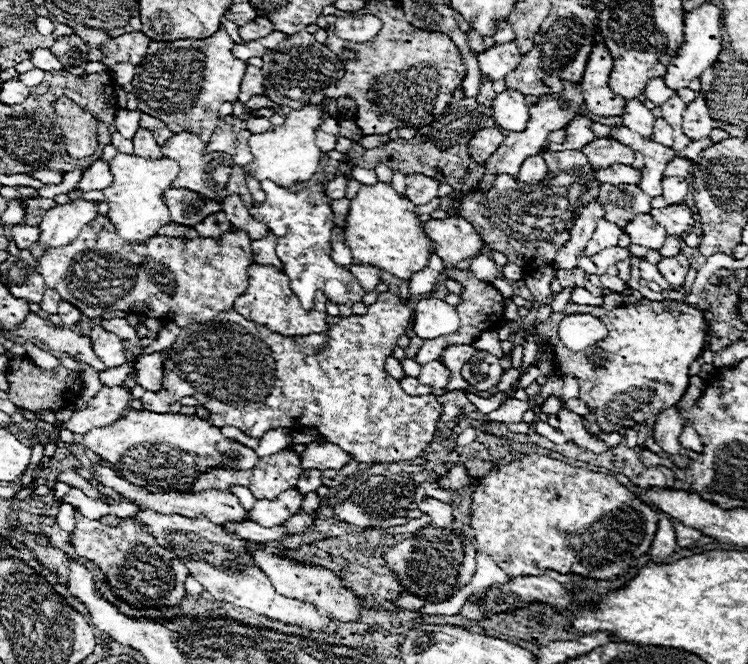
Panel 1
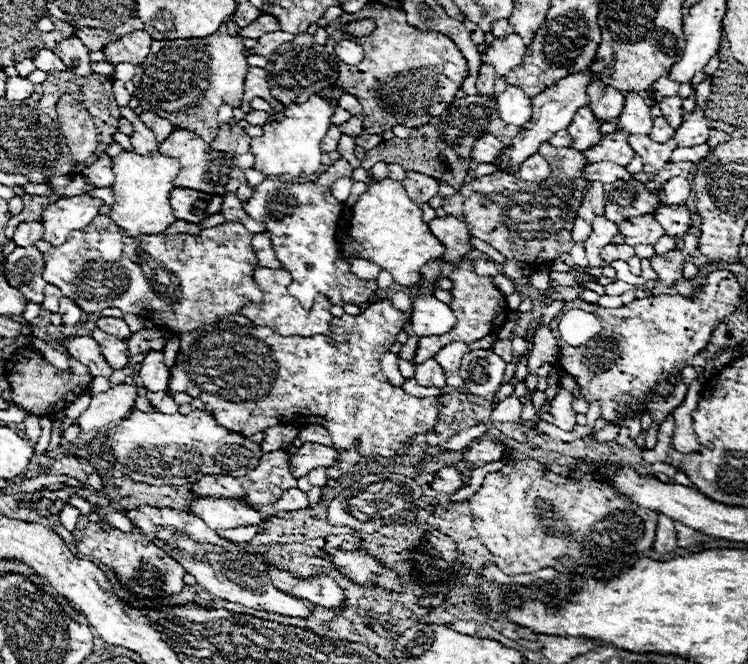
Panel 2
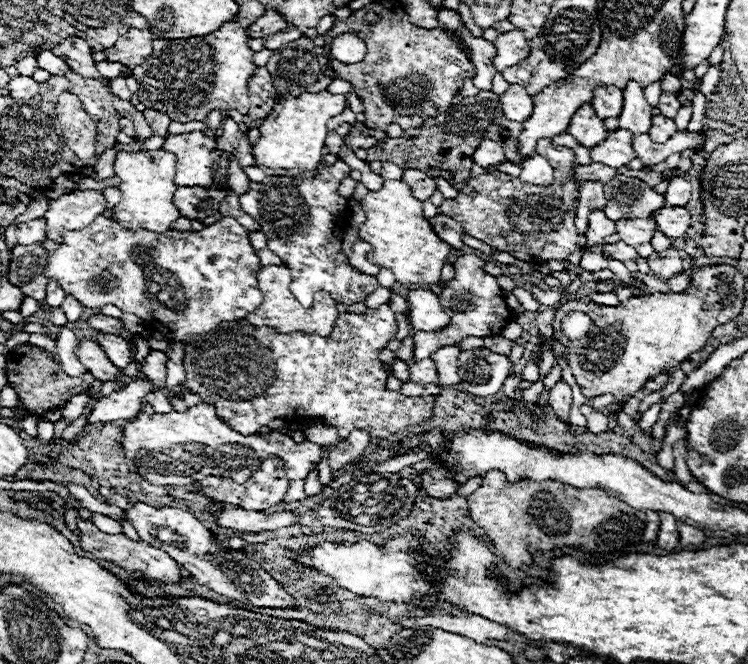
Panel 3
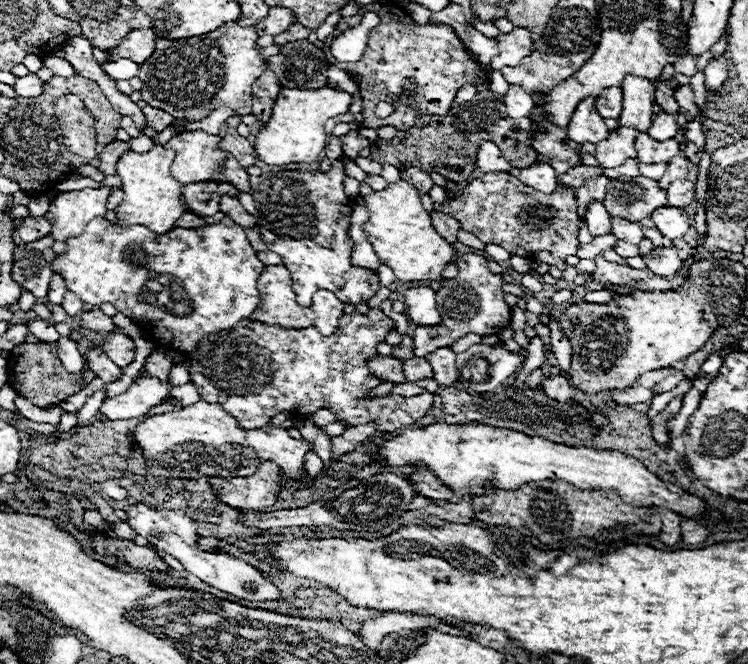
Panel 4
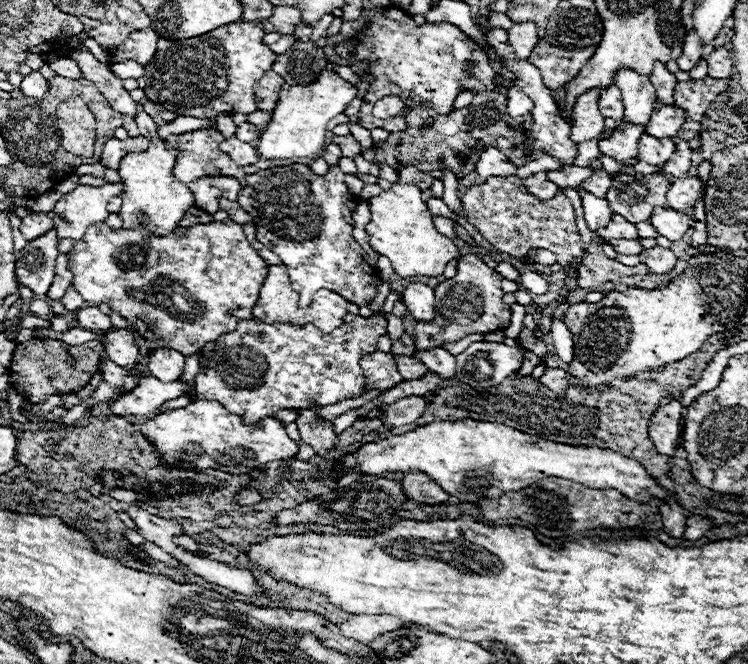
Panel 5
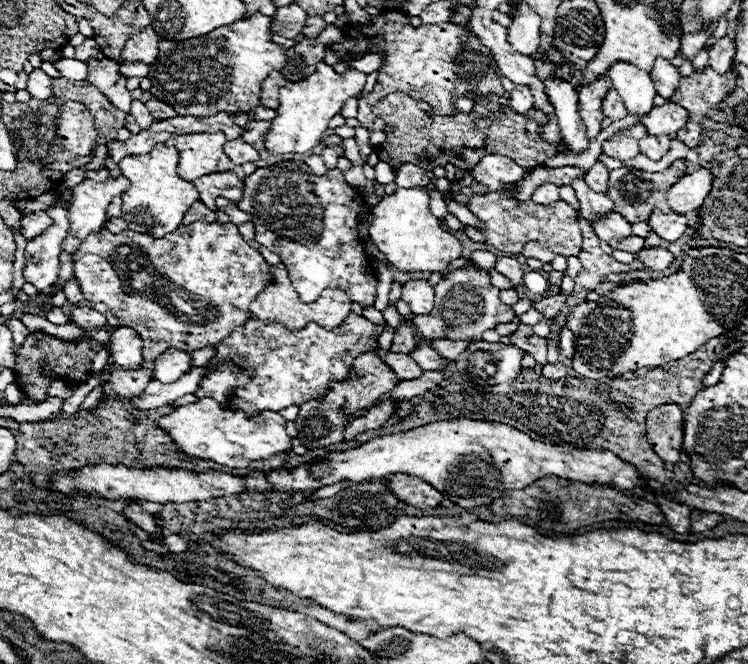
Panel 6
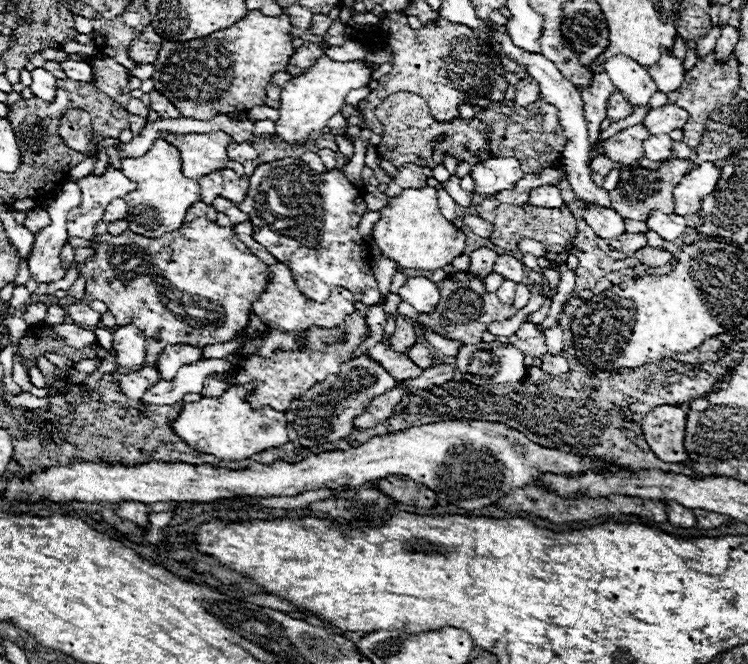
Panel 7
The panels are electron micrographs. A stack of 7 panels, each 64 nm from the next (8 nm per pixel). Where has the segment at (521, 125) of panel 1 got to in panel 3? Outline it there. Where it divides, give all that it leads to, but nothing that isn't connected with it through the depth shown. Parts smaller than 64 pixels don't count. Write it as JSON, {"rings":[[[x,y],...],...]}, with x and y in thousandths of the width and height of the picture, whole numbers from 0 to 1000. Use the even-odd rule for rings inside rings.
{"rings":[[[682,130],[671,145],[668,145],[668,160],[671,169],[679,181],[687,184],[703,184],[711,175],[711,145],[698,136],[698,130]]]}

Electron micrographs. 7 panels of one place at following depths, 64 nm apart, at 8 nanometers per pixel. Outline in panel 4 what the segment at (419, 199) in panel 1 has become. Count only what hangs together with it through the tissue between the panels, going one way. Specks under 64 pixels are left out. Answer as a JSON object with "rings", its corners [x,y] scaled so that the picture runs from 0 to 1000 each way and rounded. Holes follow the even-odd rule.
{"rings":[[[545,253],[545,256],[540,256],[540,259],[537,259],[537,271],[540,271],[540,274],[548,274],[548,277],[559,286],[559,295],[561,295],[561,298],[564,298],[567,292],[572,292],[572,289],[578,286],[578,280],[580,280],[575,262],[570,262],[567,256],[559,256],[559,253]]]}

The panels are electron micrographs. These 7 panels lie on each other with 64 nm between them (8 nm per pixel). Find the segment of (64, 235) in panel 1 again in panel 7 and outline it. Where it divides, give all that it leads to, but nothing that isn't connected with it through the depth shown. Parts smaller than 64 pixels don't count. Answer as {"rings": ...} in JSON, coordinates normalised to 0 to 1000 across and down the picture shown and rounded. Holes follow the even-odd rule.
{"rings":[[[144,250],[142,253],[142,262],[134,265],[134,268],[128,268],[128,265],[110,268],[104,274],[104,283],[110,289],[110,304],[107,304],[107,310],[102,310],[99,316],[94,316],[94,322],[91,322],[91,352],[94,355],[102,355],[102,358],[115,358],[115,361],[126,358],[126,343],[136,331],[136,322],[139,322],[142,310],[147,307],[147,301],[166,298],[171,289],[182,286],[179,274],[174,274],[160,256],[155,256],[150,250]]]}

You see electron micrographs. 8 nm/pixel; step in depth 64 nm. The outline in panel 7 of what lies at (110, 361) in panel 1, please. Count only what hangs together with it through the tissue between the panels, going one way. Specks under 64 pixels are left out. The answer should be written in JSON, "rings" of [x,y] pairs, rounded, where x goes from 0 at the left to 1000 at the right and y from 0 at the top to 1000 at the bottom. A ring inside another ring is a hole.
{"rings":[[[160,491],[150,500],[150,524],[155,530],[155,548],[171,557],[187,557],[193,548],[195,509],[182,491]]]}

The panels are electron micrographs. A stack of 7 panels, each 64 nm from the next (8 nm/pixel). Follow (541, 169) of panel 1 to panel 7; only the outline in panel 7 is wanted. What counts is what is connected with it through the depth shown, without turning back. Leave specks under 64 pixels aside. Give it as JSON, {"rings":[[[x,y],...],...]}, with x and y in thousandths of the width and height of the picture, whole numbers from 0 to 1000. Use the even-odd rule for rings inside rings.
{"rings":[[[722,280],[709,289],[709,307],[725,310],[725,313],[746,313],[754,310],[754,301],[749,298],[749,286],[743,280]]]}

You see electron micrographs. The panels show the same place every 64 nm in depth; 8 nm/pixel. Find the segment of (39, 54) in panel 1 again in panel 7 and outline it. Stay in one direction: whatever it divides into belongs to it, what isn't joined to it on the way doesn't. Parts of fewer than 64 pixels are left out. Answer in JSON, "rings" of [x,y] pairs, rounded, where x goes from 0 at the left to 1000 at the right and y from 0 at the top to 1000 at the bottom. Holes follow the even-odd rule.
{"rings":[[[86,90],[80,93],[80,102],[88,108],[94,120],[110,120],[120,123],[123,117],[123,99],[118,93],[102,93],[102,90]]]}

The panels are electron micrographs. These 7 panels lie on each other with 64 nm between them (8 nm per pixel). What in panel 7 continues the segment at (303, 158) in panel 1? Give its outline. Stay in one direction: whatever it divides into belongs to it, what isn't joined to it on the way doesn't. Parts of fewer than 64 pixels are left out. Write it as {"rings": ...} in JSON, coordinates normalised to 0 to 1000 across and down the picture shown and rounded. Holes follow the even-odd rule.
{"rings":[[[430,84],[425,93],[409,108],[393,117],[390,123],[382,123],[382,130],[374,139],[374,178],[366,184],[369,199],[366,205],[374,208],[374,214],[385,220],[409,220],[409,214],[420,211],[425,199],[436,190],[436,184],[455,169],[460,160],[460,151],[468,136],[487,133],[495,120],[500,102],[492,102],[484,90],[479,93],[444,93],[441,87]]]}

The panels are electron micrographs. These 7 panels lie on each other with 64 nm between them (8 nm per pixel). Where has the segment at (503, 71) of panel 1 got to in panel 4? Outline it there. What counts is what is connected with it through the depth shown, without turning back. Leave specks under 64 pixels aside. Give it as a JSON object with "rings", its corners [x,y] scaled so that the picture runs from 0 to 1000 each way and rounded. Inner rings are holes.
{"rings":[[[687,42],[679,51],[666,54],[668,81],[658,87],[658,102],[668,105],[671,99],[690,99],[698,87],[709,84],[711,78],[711,57],[706,45]]]}

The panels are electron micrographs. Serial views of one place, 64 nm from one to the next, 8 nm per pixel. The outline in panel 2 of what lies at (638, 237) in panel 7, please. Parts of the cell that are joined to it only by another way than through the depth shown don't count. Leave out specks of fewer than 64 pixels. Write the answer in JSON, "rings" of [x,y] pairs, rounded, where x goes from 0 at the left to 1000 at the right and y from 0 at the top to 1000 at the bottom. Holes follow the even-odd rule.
{"rings":[[[816,367],[802,380],[802,386],[810,398],[816,398],[821,392],[840,392],[842,386],[848,386],[848,377],[837,367]]]}

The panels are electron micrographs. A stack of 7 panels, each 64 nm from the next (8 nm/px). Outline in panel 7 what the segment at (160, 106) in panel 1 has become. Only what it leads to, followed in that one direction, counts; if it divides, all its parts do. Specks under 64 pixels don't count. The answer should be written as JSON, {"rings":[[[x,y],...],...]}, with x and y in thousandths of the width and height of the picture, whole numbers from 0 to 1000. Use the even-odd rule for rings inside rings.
{"rings":[[[337,15],[324,33],[275,57],[259,57],[259,63],[217,63],[206,93],[203,123],[206,136],[241,166],[241,175],[281,181],[294,169],[310,172],[350,160],[364,111],[382,105],[390,78],[385,24],[356,27]]]}

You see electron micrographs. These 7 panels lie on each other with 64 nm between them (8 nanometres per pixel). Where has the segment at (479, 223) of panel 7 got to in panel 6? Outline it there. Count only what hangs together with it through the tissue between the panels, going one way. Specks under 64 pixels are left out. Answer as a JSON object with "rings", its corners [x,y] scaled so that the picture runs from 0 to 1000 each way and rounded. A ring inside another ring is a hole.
{"rings":[[[596,289],[596,307],[600,321],[612,328],[618,337],[639,343],[639,328],[636,328],[636,325],[634,325],[623,310],[612,306],[600,289]]]}

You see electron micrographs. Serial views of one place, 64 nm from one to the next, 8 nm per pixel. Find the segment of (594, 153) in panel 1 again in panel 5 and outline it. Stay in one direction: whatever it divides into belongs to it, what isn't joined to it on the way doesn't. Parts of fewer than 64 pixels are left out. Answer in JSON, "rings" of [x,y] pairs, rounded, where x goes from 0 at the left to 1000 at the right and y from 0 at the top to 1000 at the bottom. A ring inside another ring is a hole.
{"rings":[[[829,190],[813,208],[799,214],[799,226],[821,241],[842,241],[853,235],[853,211],[861,202],[861,190]]]}

